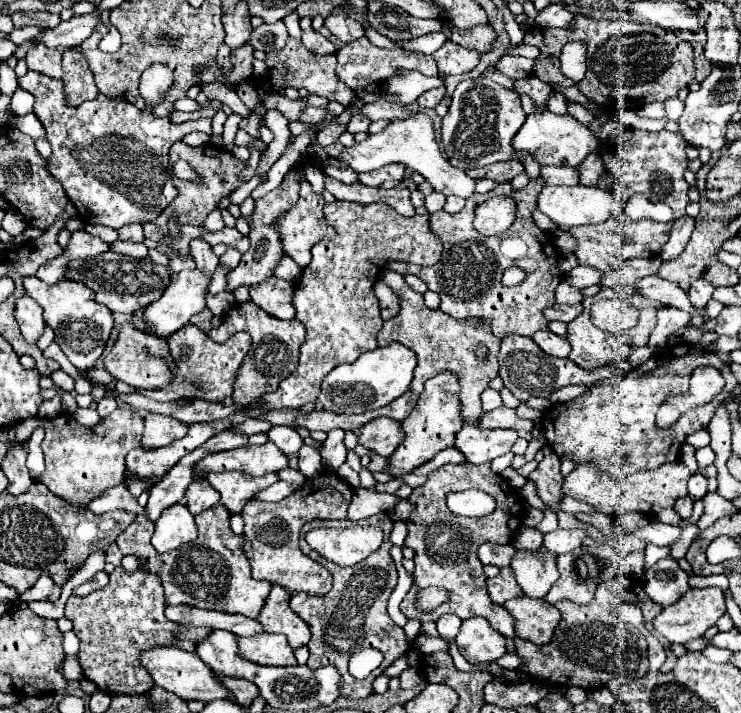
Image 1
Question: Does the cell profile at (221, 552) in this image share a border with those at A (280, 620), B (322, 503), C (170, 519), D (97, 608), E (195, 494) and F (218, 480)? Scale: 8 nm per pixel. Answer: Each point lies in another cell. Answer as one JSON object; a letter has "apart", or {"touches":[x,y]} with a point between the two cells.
{"A":{"touches":[265,602]},"B":{"touches":[250,566]},"C":{"touches":[178,546]},"D":{"touches":[160,581]},"E":{"touches":[207,509]},"F":{"touches":[225,507]}}

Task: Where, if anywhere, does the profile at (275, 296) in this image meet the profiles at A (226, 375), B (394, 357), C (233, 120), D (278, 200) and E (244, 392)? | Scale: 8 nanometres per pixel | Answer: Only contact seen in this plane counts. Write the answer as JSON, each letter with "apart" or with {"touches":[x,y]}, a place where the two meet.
{"A":"apart","B":"apart","C":"apart","D":{"touches":[260,282]},"E":{"touches":[268,312]}}

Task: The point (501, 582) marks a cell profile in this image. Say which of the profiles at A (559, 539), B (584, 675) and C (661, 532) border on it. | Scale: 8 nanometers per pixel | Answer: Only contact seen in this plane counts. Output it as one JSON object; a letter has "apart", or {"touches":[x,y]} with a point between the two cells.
{"A":"apart","B":"apart","C":"apart"}

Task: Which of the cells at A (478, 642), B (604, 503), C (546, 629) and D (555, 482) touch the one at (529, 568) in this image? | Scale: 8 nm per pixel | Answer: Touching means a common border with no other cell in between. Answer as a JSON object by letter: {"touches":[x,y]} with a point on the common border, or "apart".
{"A":"apart","B":"apart","C":{"touches":[531,597]},"D":"apart"}

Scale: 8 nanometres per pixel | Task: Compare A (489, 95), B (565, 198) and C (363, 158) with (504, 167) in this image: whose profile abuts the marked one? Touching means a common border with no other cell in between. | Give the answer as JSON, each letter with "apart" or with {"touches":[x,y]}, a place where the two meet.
{"A":{"touches":[491,163]},"B":"apart","C":{"touches":[469,175]}}

